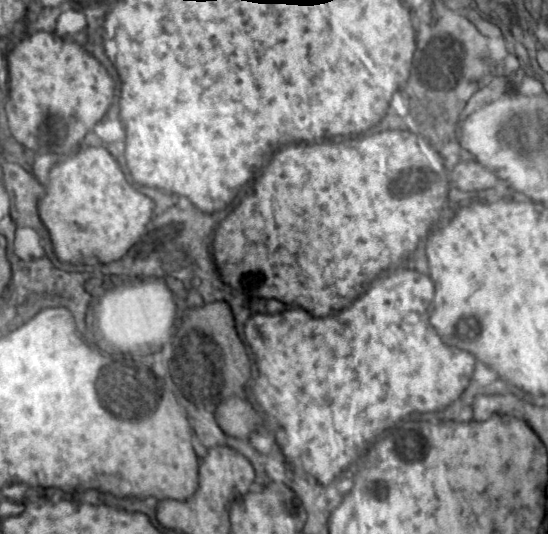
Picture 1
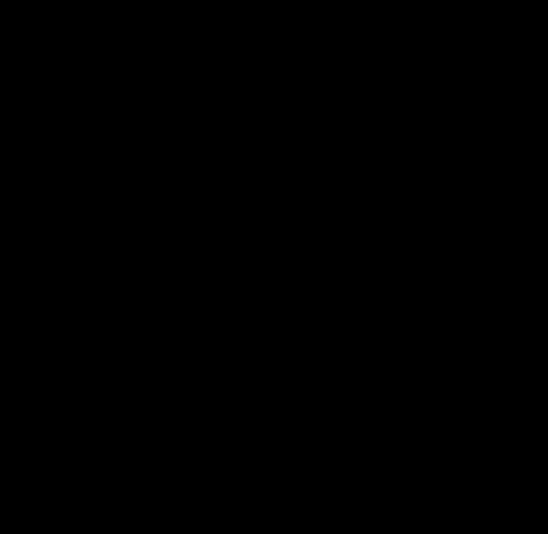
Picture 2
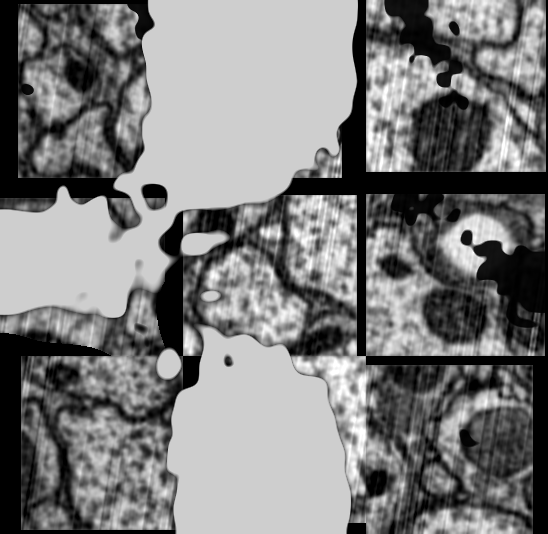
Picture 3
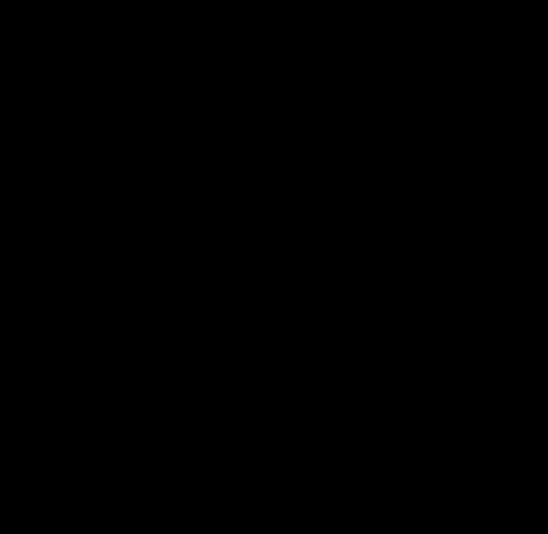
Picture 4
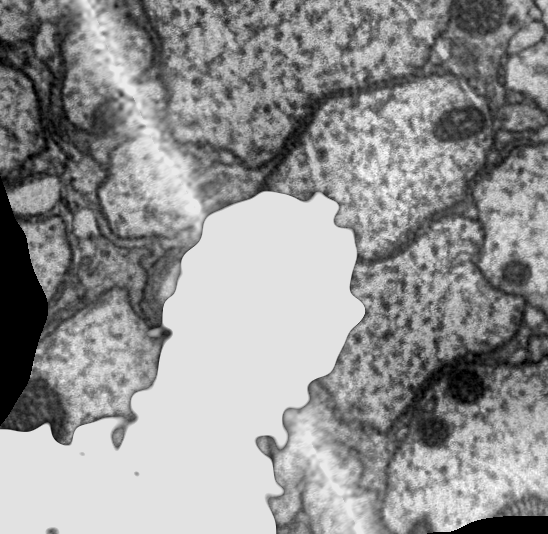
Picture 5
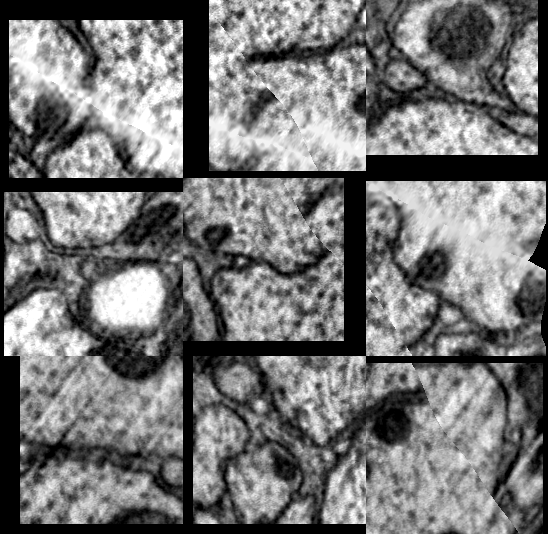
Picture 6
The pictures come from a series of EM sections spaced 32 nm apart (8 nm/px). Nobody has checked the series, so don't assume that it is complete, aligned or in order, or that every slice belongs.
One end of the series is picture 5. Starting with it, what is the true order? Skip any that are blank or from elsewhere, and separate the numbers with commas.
5, 1, 6, 3

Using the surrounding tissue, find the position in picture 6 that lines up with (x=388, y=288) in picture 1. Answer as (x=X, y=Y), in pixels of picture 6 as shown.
(x=332, y=208)

